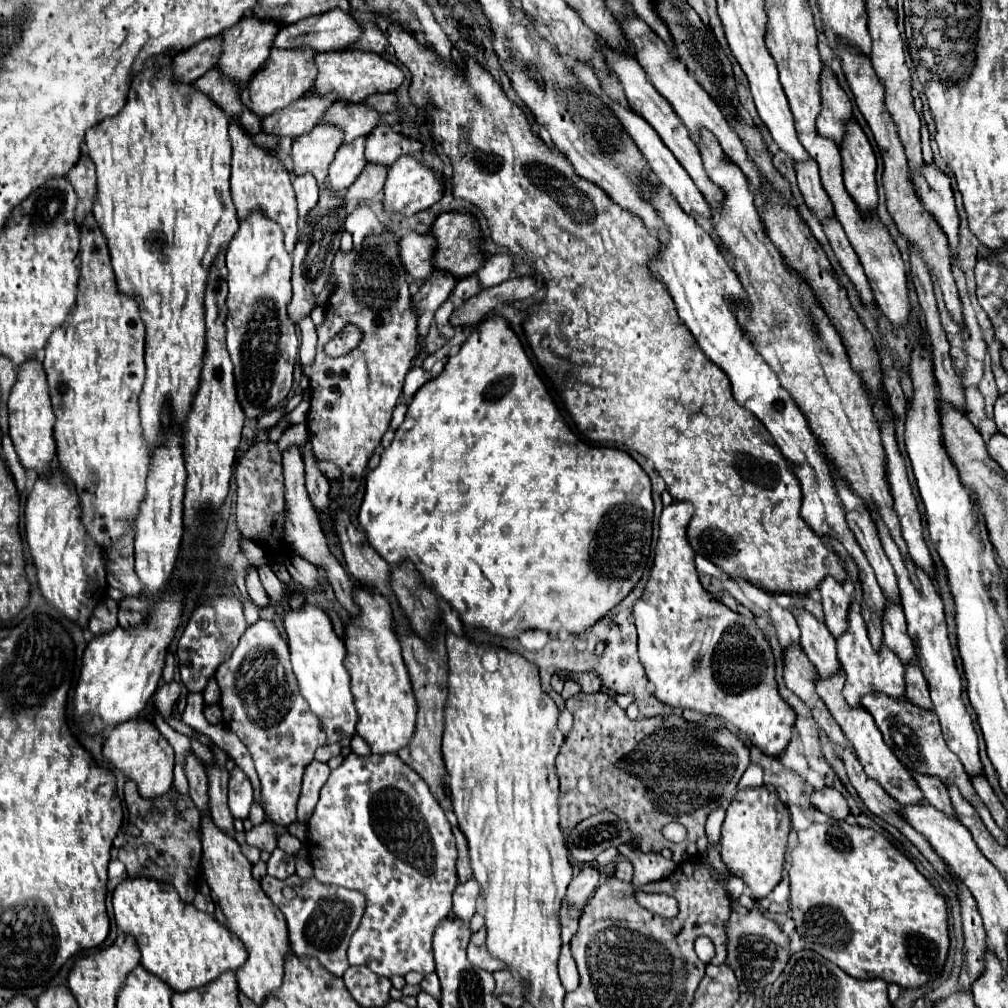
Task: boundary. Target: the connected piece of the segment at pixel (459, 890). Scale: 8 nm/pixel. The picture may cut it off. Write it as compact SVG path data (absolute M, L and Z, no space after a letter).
M469 879L467 883L461 883L453 891L453 915L461 919L463 923L469 923L475 915L475 895L479 893L479 885Z

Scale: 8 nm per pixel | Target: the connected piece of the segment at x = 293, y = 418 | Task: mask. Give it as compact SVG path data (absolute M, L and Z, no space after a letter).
M301 401L299 407L295 407L295 409L289 413L289 425L307 421L307 413L309 413L309 401Z

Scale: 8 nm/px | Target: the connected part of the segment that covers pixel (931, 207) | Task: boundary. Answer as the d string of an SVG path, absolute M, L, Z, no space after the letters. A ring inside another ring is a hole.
M935 163L923 167L923 175L915 175L913 183L925 211L935 219L949 239L949 249L959 255L959 215L951 191L949 177L943 175Z

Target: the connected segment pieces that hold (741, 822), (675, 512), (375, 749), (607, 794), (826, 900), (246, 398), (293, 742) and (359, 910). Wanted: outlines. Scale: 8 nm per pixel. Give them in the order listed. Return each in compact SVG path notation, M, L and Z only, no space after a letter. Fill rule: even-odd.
M765 787L739 791L727 807L721 827L721 859L733 875L743 879L757 901L767 897L781 881L789 831L791 819L787 807Z
M671 503L661 513L661 531L655 549L653 569L641 599L633 607L635 627L639 635L639 661L645 667L649 683L655 685L655 697L661 703L729 719L733 725L737 725L741 733L747 735L747 739L757 749L761 749L769 757L779 757L791 741L795 711L777 693L771 647L753 619L727 609L701 587L693 563L693 549L687 541L689 519L689 503Z
M361 587L359 591L355 591L355 601L361 607L361 615L359 619L351 619L345 627L345 667L351 675L351 691L359 713L357 735L361 735L369 743L373 755L397 753L413 739L417 703L407 667L401 657L401 645L393 631L391 607L377 591L373 591L371 595Z
M579 691L577 695L569 697L565 705L573 713L575 723L557 755L557 777L561 781L561 793L559 793L561 829L573 829L583 819L609 809L619 819L627 821L629 831L633 835L633 841L629 845L633 851L661 853L663 847L667 847L673 851L673 861L679 863L681 855L687 851L687 845L695 843L699 837L705 835L705 821L709 813L723 805L725 793L735 791L743 771L749 767L749 749L729 729L699 727L687 723L677 715L629 721L625 711L615 703L615 699L603 691L597 693ZM671 821L677 821L687 827L685 843L675 845L661 835L661 829Z
M829 819L827 823L811 823L807 829L797 833L797 847L791 851L791 869L789 869L789 883L791 883L791 917L795 921L797 933L801 935L807 949L823 955L825 959L839 965L845 973L857 977L857 979L871 979L879 977L887 983L897 983L899 987L921 987L927 981L935 979L943 963L947 959L949 951L949 935L947 935L947 905L941 895L933 889L933 885L917 871L917 867L899 851L895 849L881 833L869 827L849 825L847 821L835 821Z
M251 215L251 219L245 219L239 225L239 231L235 235L235 241L231 241L231 247L227 249L227 269L229 269L229 295L227 295L227 349L231 355L231 361L235 365L235 385L237 385L237 399L241 403L241 409L245 413L247 419L257 419L263 413L271 411L273 407L277 407L291 391L293 385L293 365L295 365L295 357L299 351L299 341L297 341L297 333L295 333L295 325L291 323L291 319L287 317L287 305L291 303L291 255L285 251L283 247L283 231L279 231L279 227L275 223L271 223L271 219L263 219L263 215Z
M257 621L251 625L231 659L227 659L215 679L221 687L221 709L227 727L247 745L257 775L263 785L265 811L277 825L291 825L297 821L295 809L301 793L301 779L305 767L313 761L315 749L325 745L319 719L309 711L305 699L299 695L295 675L291 671L289 647L271 621Z
M265 875L261 879L261 887L265 895L281 909L281 913L287 919L291 951L297 957L319 959L319 963L327 971L341 977L349 967L347 955L345 955L347 943L353 931L359 927L365 911L363 895L359 895L357 891L347 891L343 887L331 887L331 885L319 883L315 877L309 881L303 881L297 875L291 875L283 881Z

